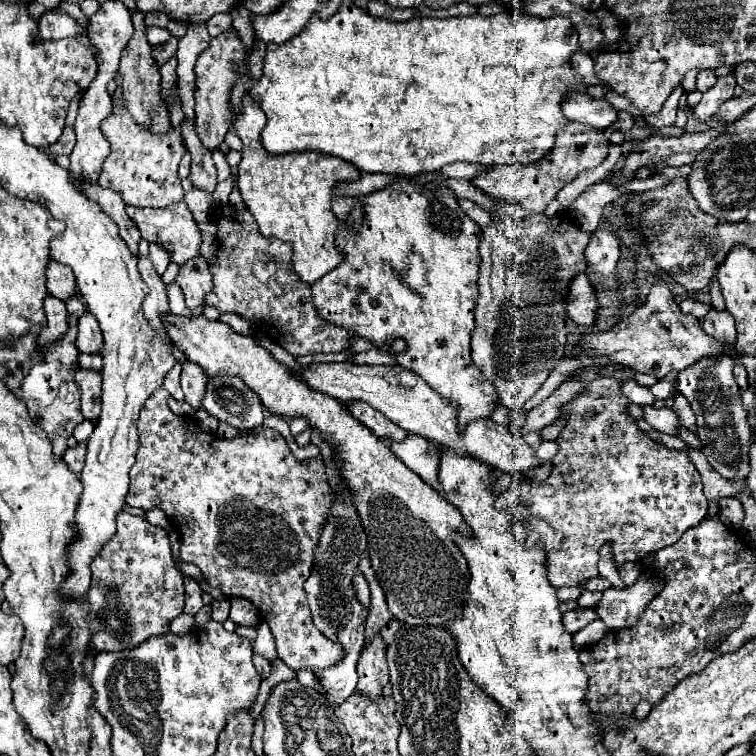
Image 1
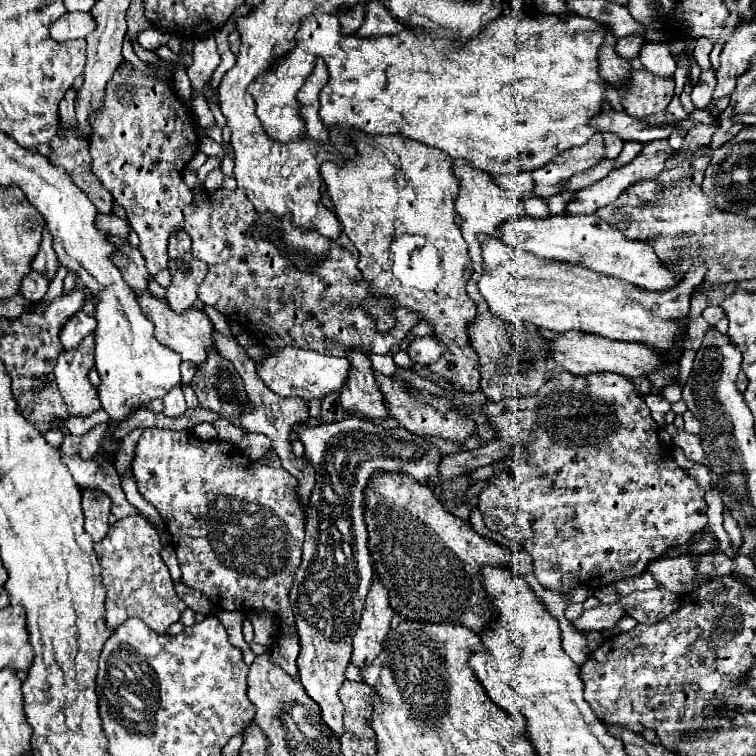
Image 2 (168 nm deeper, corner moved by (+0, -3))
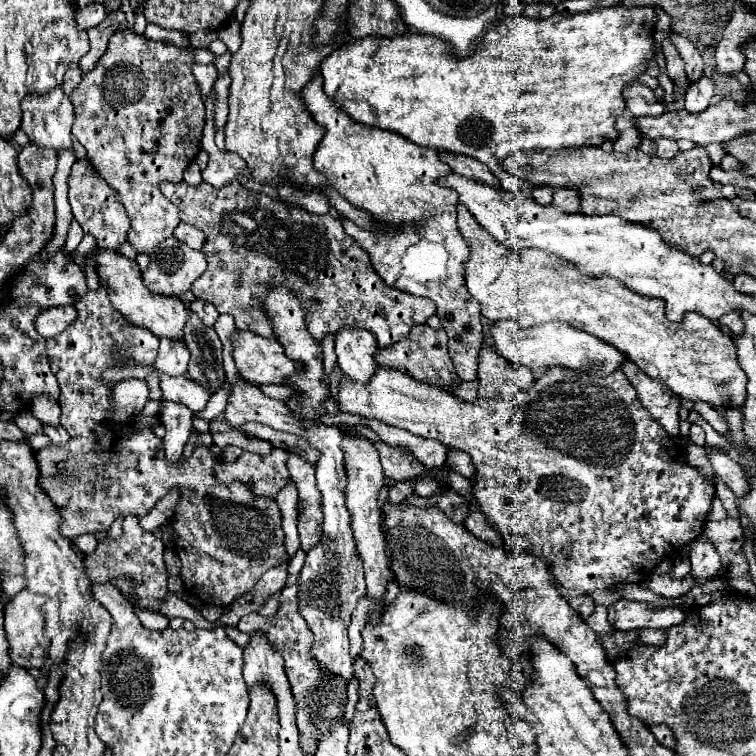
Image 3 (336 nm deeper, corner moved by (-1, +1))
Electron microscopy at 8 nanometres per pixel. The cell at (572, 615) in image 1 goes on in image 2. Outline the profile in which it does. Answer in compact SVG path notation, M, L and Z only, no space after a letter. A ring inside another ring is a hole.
M601 604L593 610L585 610L583 616L579 620L575 620L573 624L577 626L577 630L587 632L587 630L609 630L615 628L619 624L619 620L625 616L625 610L621 604Z

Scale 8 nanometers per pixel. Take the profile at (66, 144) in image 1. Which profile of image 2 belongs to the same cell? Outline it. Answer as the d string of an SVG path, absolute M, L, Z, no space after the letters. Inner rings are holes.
M73 88L67 90L67 96L63 96L63 100L59 102L59 116L63 126L75 126L75 102L77 102L77 92Z

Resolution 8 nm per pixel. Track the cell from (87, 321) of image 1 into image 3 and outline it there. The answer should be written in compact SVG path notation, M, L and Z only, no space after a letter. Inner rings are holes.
M74 306L50 308L36 318L36 330L44 338L54 338L60 332L64 332L70 324L74 324L74 320L76 320L76 308Z

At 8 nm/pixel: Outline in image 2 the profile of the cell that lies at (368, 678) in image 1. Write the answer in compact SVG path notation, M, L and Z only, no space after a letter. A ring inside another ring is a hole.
M373 574L373 584L365 600L363 616L359 620L359 632L353 636L353 664L357 668L363 668L369 664L375 656L381 652L381 642L385 640L389 628L391 628L391 618L393 618L393 608L389 606L389 592L379 580L379 574Z

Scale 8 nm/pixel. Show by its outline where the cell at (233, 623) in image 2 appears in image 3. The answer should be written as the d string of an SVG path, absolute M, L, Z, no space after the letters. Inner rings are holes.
M298 584L286 586L282 590L280 596L280 612L274 620L266 620L258 614L248 614L242 616L240 622L236 624L242 632L254 632L258 628L262 628L268 634L270 644L274 646L274 650L278 650L284 658L284 668L286 668L286 676L292 684L292 692L296 696L296 724L300 728L300 734L304 736L304 750L306 752L316 752L316 744L320 740L320 728L324 728L324 724L328 724L328 720L334 720L342 710L342 700L340 700L340 692L346 692L344 684L340 684L340 680L336 680L336 676L324 676L324 672L320 672L320 668L316 668L316 660L312 660L308 656L308 646L312 646L312 632L308 632L308 626L304 624L304 618L298 612Z

